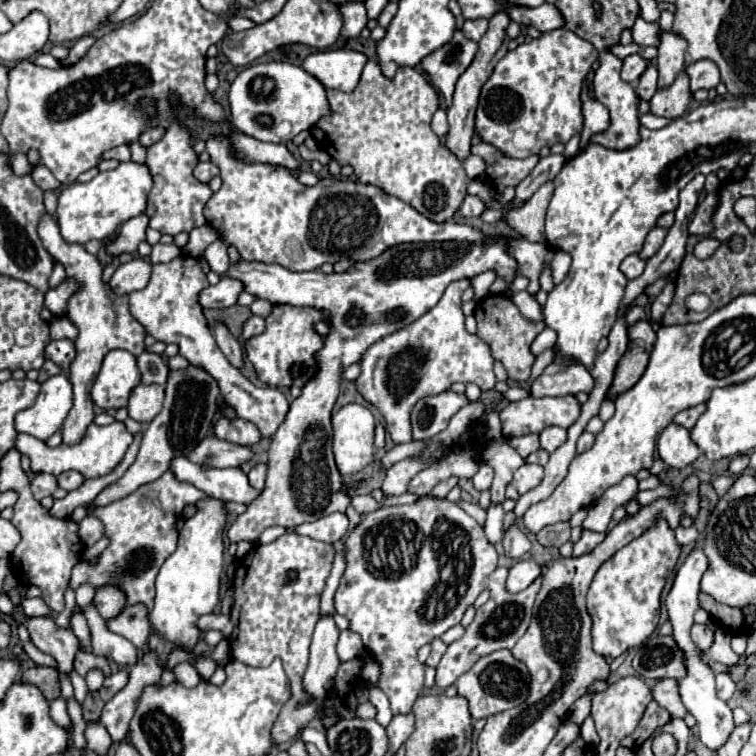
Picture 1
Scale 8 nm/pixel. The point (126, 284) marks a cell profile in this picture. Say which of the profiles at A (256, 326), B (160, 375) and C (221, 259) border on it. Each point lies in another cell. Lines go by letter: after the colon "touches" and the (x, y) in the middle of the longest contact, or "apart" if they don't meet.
A: apart
B: apart
C: apart

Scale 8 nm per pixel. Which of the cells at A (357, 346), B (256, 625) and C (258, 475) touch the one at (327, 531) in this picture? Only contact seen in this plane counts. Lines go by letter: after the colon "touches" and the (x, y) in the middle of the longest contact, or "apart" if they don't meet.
A: touches (318, 518)
B: touches (311, 538)
C: apart

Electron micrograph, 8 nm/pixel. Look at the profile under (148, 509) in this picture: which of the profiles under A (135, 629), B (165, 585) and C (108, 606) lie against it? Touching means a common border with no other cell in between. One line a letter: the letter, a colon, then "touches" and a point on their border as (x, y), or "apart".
A: touches (139, 603)
B: touches (159, 570)
C: touches (118, 588)

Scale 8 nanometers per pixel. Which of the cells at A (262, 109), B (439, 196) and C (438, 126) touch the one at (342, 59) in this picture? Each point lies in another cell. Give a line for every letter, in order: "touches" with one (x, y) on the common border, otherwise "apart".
A: touches (313, 76)
B: touches (354, 87)
C: apart

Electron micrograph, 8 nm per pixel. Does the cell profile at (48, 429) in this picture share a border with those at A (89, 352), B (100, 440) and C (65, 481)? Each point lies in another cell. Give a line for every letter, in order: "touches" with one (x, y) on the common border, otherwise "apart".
A: touches (72, 399)
B: touches (32, 436)
C: apart

